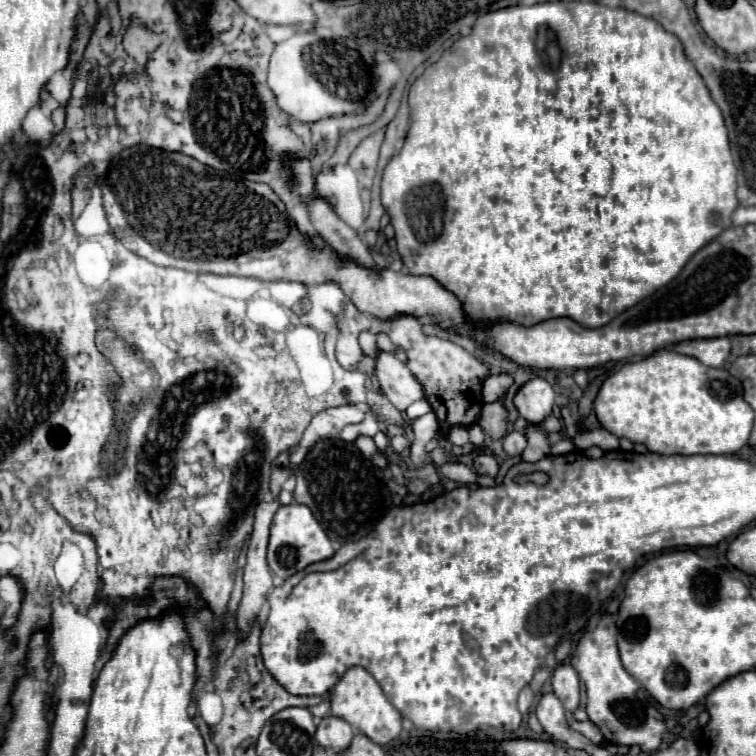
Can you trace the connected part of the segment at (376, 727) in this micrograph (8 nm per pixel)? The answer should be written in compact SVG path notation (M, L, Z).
M356 666L356 668L348 670L344 674L344 678L340 678L340 682L332 688L330 694L332 694L332 714L350 722L360 734L368 736L372 742L384 746L400 736L400 730L402 730L400 712L388 702L380 684L364 668Z

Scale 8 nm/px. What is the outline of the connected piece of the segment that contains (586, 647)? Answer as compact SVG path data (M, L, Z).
M602 616L594 632L584 632L570 664L586 686L588 718L600 728L606 742L614 742L618 746L638 746L644 754L652 754L660 748L666 732L664 716L648 702L640 682L624 670L616 646L616 624L612 616Z

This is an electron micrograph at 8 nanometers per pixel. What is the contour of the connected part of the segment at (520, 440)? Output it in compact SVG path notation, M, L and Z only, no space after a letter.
M510 432L504 436L504 452L508 456L522 456L528 440L522 432Z

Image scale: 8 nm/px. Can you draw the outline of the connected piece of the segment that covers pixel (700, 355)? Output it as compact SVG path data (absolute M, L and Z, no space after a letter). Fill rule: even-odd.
M728 336L712 340L692 340L676 346L680 354L692 356L710 368L724 368L732 356L732 342Z

